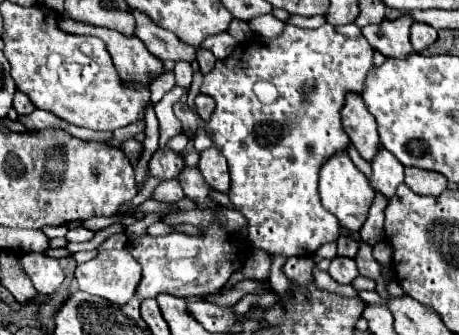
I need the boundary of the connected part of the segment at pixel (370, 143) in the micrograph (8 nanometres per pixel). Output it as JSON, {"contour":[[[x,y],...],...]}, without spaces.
{"contour":[[[348,96],[342,108],[342,126],[344,132],[350,136],[358,154],[366,162],[372,162],[376,152],[380,150],[378,128],[374,124],[374,116],[366,112],[366,106],[362,104],[360,96]]]}

